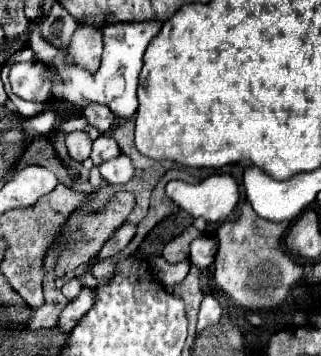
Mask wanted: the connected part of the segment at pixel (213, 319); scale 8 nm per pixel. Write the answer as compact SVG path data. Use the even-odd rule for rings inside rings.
M205 296L201 302L201 310L199 310L199 322L197 322L197 334L201 334L207 328L213 328L215 324L219 324L221 318L221 306L213 296Z

